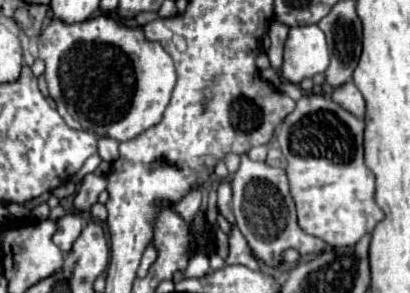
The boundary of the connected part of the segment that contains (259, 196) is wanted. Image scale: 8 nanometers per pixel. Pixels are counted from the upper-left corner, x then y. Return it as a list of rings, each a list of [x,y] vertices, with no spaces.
[[[241,154],[241,166],[231,178],[233,186],[233,216],[237,222],[237,228],[245,236],[251,252],[257,260],[265,262],[271,268],[277,268],[283,262],[285,250],[293,248],[299,254],[321,254],[325,248],[325,242],[305,234],[297,226],[295,216],[295,204],[289,194],[289,182],[287,174],[281,168],[273,168],[265,162],[255,162],[249,158],[249,154]]]

